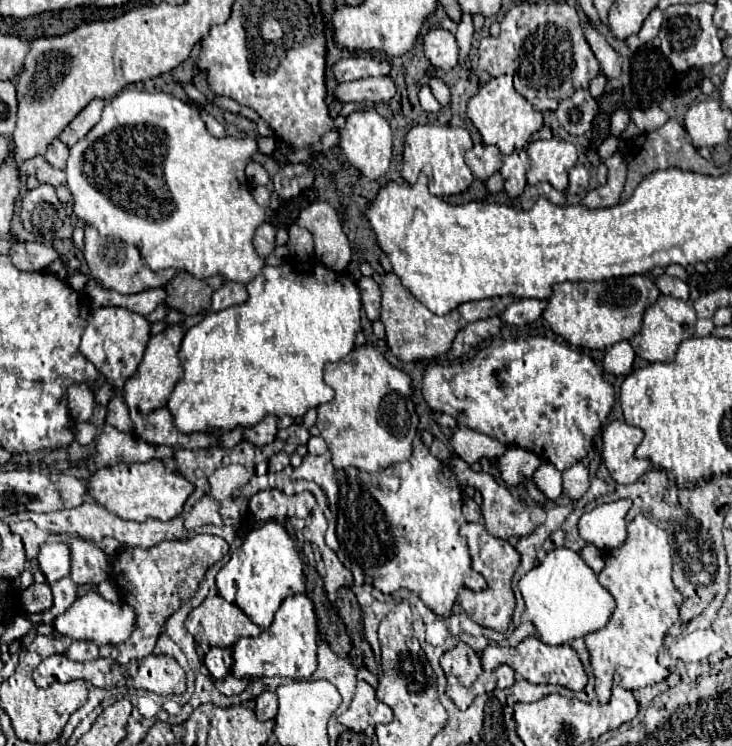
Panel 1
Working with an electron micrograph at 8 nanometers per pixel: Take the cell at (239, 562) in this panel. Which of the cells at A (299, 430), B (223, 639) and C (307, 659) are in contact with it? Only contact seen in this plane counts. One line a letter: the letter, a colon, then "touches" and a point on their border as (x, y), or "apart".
A: apart
B: touches (241, 610)
C: touches (280, 606)

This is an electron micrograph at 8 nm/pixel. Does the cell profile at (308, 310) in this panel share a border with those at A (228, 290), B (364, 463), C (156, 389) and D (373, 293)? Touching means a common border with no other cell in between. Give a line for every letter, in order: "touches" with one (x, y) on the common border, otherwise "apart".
A: touches (233, 305)
B: touches (326, 382)
C: touches (181, 366)
D: touches (360, 295)

